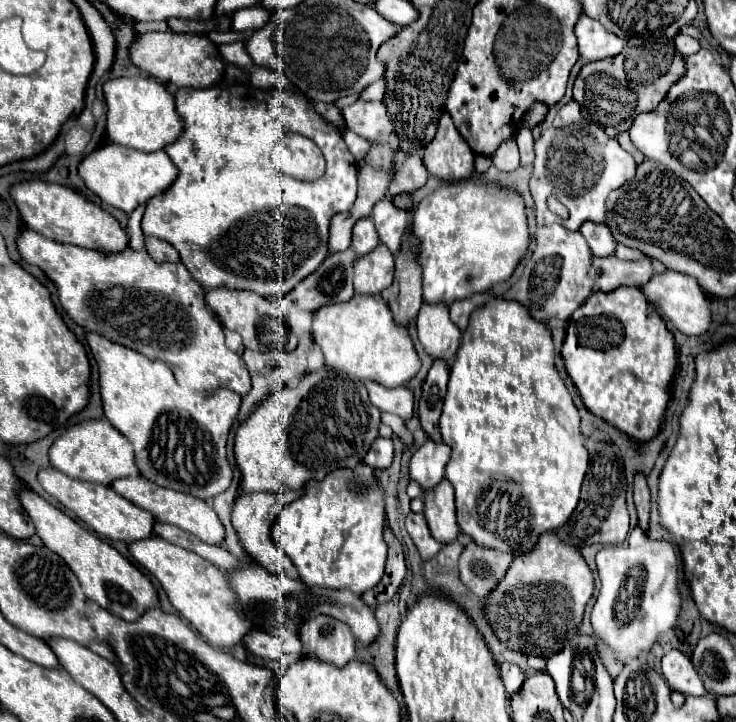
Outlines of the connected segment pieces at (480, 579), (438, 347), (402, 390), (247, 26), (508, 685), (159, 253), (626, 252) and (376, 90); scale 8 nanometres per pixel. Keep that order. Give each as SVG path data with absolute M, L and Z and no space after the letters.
M470 540L460 556L460 578L480 598L484 598L504 576L512 554L478 546Z
M424 304L416 318L418 340L428 356L450 364L460 346L460 330L450 322L448 308L444 304Z
M366 382L364 384L370 396L370 402L380 408L380 412L390 412L390 414L398 414L400 418L408 420L412 416L412 406L414 402L410 400L410 390L406 386L398 386L398 388L386 388L382 384L376 382Z
M252 6L246 10L238 10L232 14L232 26L236 32L254 32L264 26L268 20L268 12L262 6Z
M500 664L500 680L504 682L506 692L512 696L520 690L522 682L526 680L526 674L516 666L516 664Z
M146 238L146 250L156 262L180 262L180 254L172 244L158 240L158 238Z
M618 244L618 246L616 246L614 256L622 258L622 260L640 260L640 258L644 258L644 254L642 254L640 250L632 250L632 248L624 246L624 244Z
M380 78L378 82L370 84L370 86L368 86L364 92L360 92L358 100L382 100L384 90L386 90L386 82Z

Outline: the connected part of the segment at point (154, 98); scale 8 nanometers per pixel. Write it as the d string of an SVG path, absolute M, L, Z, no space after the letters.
M150 76L108 80L102 92L106 100L106 136L110 142L140 152L156 152L180 136L182 122L174 108L174 96L158 80Z

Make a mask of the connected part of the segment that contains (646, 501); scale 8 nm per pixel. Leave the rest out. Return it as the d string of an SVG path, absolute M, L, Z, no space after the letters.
M634 476L634 504L638 512L638 524L642 524L644 532L648 532L648 516L650 516L650 490L646 486L646 476Z

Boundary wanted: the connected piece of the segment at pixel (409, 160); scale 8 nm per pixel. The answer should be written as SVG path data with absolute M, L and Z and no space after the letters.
M406 156L390 180L388 194L394 198L402 192L410 192L410 188L422 188L426 184L426 180L428 180L428 172L422 164L422 158Z

